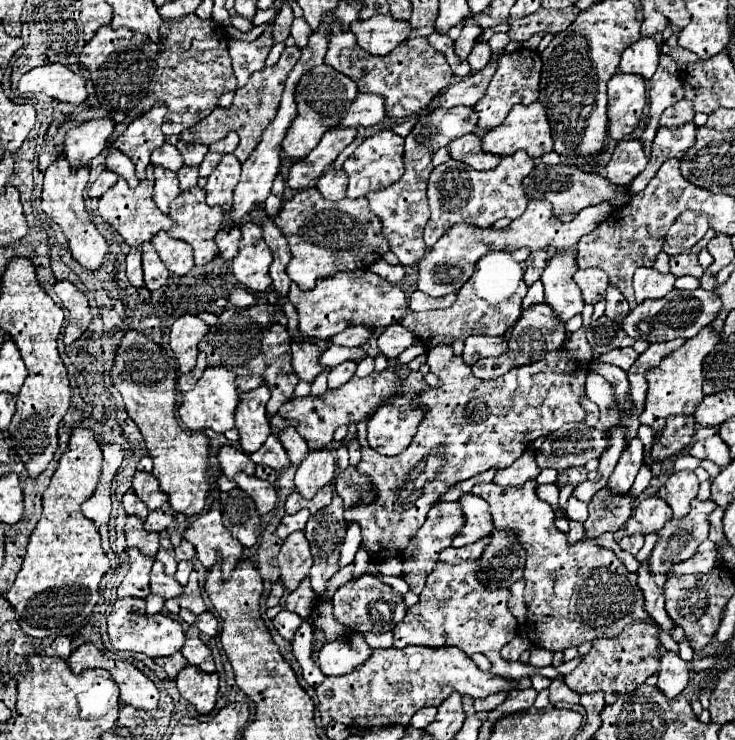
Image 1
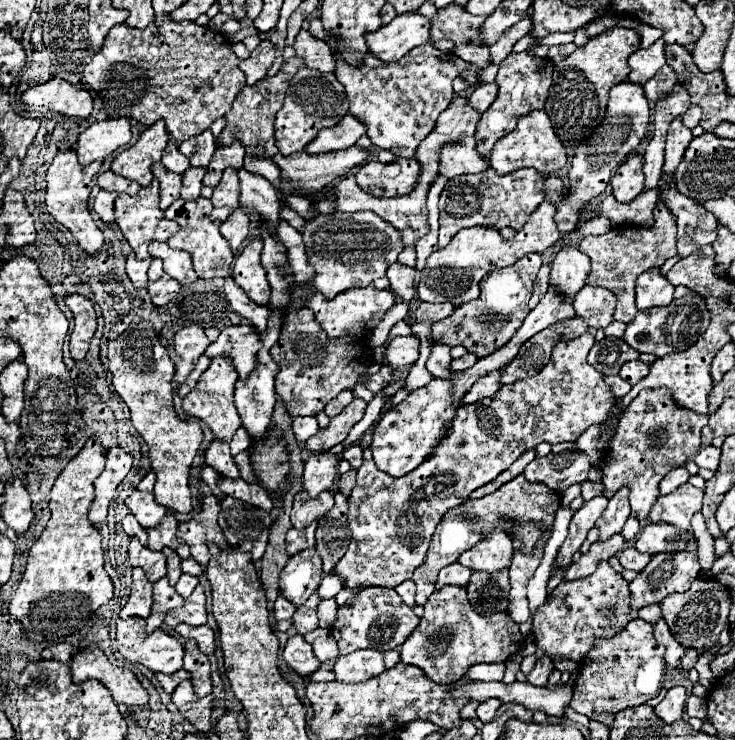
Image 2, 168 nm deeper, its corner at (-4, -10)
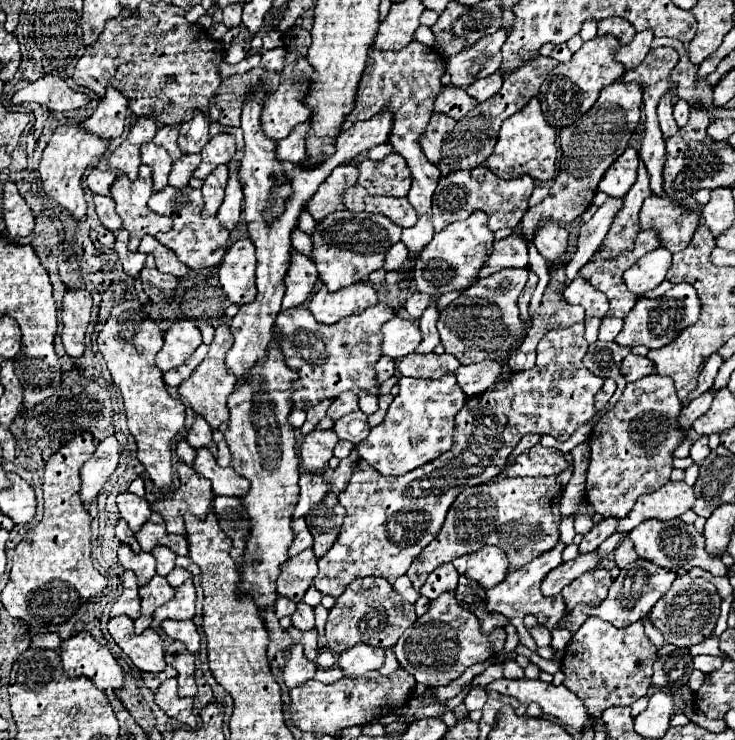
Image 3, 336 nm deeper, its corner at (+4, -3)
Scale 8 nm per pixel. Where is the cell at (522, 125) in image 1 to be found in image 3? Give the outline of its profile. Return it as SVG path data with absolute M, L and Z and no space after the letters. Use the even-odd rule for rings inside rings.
M530 99L530 103L522 107L522 111L514 113L514 117L502 123L498 143L494 147L494 153L488 157L486 167L490 167L492 173L496 173L502 179L530 175L538 181L550 181L556 175L556 155L556 131L546 123L540 111L540 101Z

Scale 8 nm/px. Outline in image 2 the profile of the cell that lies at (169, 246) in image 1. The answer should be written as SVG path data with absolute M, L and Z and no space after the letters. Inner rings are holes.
M152 242L150 256L160 258L164 262L164 272L180 284L192 284L198 278L192 268L192 256L184 250L174 250L166 242Z

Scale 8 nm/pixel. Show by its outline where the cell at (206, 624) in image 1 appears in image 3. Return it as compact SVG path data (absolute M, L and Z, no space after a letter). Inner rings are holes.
M162 621L160 627L172 641L182 641L190 653L198 651L200 635L192 621Z

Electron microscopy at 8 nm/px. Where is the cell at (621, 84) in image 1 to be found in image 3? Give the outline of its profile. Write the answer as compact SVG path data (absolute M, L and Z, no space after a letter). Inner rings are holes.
M616 81L602 89L598 101L590 109L590 113L582 115L576 119L572 125L564 127L560 131L560 145L564 151L562 163L560 163L560 173L556 177L556 183L552 185L548 197L526 211L522 217L522 237L526 243L530 243L538 221L554 221L560 225L566 225L580 217L584 209L592 203L596 195L598 181L602 179L604 171L608 169L610 163L614 163L628 147L630 135L636 129L640 121L640 109L642 109L642 89L636 81L632 83L622 83Z

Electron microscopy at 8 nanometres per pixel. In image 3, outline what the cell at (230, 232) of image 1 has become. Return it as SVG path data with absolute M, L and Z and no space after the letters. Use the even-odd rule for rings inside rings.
M232 159L228 163L228 169L230 169L230 175L228 175L228 185L226 185L226 199L218 211L218 219L220 223L232 231L238 221L240 221L240 215L242 215L242 199L244 199L244 193L242 193L242 183L240 183L240 177L238 177L238 171L240 171L240 161L238 159Z

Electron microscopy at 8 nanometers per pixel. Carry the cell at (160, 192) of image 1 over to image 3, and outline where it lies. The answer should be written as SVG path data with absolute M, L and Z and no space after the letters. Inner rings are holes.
M146 141L140 149L142 163L150 165L154 171L154 191L160 191L168 185L168 173L172 169L172 157L168 151L160 145L154 145L154 141Z

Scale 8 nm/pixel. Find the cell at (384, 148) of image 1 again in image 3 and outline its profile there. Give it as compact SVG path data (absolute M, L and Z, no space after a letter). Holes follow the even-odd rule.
M390 153L382 161L364 159L360 165L358 185L362 185L370 195L406 197L412 185L412 173L406 159L400 153Z

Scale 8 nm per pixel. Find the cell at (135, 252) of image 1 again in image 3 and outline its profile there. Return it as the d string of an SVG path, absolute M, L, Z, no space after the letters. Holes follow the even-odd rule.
M122 229L116 235L116 253L118 253L118 257L120 257L122 265L124 265L124 273L134 277L134 275L138 275L142 271L146 255L132 253L132 251L128 251L126 245L128 245L128 233L126 233L126 229Z

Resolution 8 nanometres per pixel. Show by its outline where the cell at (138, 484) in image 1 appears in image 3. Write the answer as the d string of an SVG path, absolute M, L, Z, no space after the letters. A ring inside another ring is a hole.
M130 491L116 497L116 505L120 511L120 517L128 523L128 527L136 533L152 515L152 509L144 497L138 497Z

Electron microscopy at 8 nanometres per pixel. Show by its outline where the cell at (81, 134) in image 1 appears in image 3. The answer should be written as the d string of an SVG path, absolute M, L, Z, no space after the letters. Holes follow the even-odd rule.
M110 85L106 87L106 95L100 99L92 117L88 117L82 125L90 133L112 141L120 137L124 131L126 109L128 109L128 99Z

